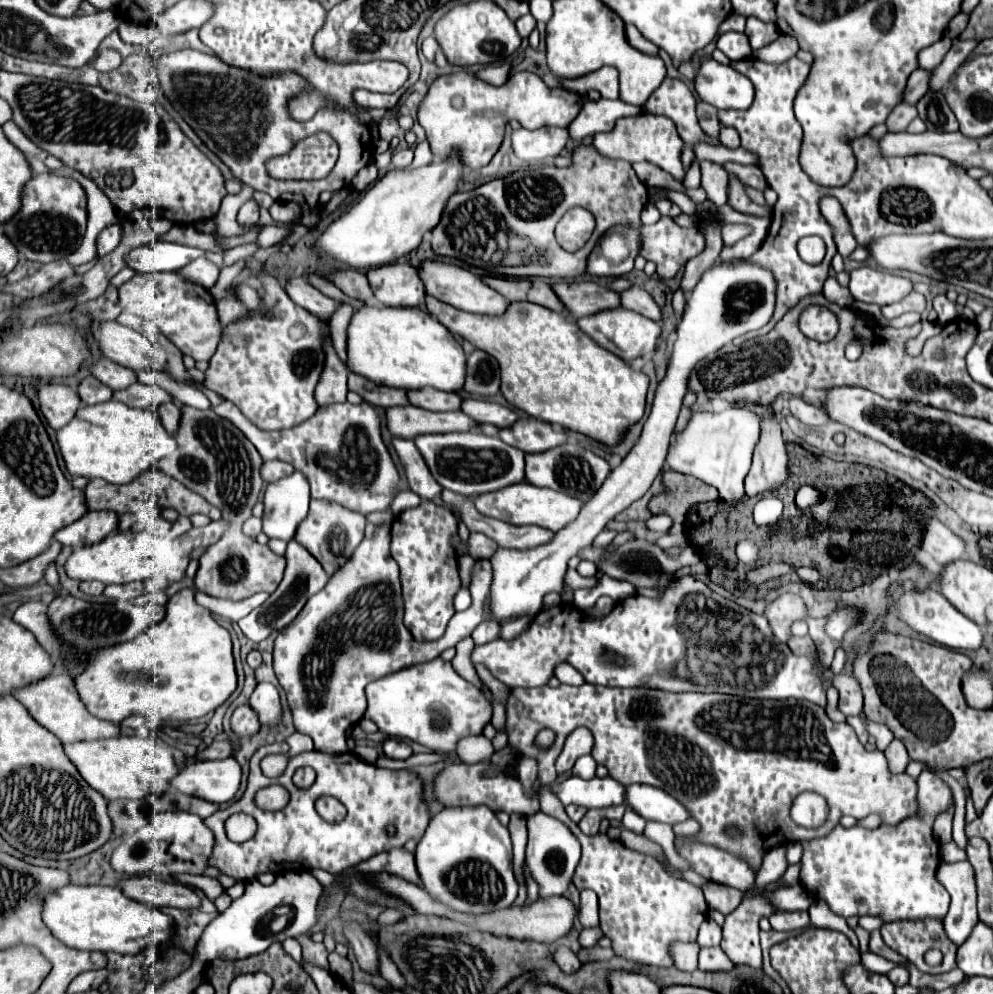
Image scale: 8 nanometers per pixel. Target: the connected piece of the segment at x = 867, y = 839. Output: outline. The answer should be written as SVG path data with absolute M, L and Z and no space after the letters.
M923 770L919 774L917 784L919 784L919 796L917 796L919 814L909 820L903 820L901 824L879 826L875 830L865 830L861 826L853 826L853 828L837 826L825 838L799 842L803 846L799 880L815 898L827 902L833 914L843 918L879 916L883 922L925 920L925 918L943 920L945 918L949 908L949 896L935 876L937 864L939 864L939 842L933 836L933 820L939 812L943 812L951 804L953 796L949 786L929 770Z

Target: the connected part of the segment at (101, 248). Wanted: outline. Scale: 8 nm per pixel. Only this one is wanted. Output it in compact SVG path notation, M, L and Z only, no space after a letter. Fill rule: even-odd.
M119 224L109 226L107 230L103 230L103 232L99 234L97 254L99 254L99 256L105 256L105 254L113 252L113 250L121 244L121 240L123 240L123 226L119 226Z

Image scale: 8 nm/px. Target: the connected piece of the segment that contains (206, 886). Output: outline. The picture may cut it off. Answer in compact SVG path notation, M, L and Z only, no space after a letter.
M177 874L174 878L183 884L189 884L189 886L197 886L197 888L201 888L201 890L205 892L205 896L211 898L211 900L215 900L215 898L223 892L223 886L221 886L221 882L219 882L217 878L191 874Z

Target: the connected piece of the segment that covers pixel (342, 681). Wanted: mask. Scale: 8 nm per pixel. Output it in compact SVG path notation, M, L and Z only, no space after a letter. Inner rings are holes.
M377 524L373 538L363 538L363 542L357 546L353 556L347 560L345 566L341 566L335 576L329 578L325 588L311 596L311 600L305 604L305 608L299 612L299 616L287 624L283 630L279 630L279 636L275 638L275 650L273 650L273 666L279 680L279 686L285 690L293 724L299 732L305 732L313 738L317 752L327 754L343 754L347 752L347 728L357 724L367 708L365 698L365 686L373 680L379 680L387 674L393 674L397 670L409 668L411 664L421 664L437 658L445 648L455 646L461 638L469 636L473 628L483 620L483 600L489 594L491 580L493 580L493 568L489 560L475 560L473 572L471 572L471 596L473 604L465 612L455 612L455 616L449 620L445 636L433 642L417 642L409 630L403 626L403 598L401 598L401 584L399 584L399 566L391 558L389 552L391 544L391 526L389 524Z

